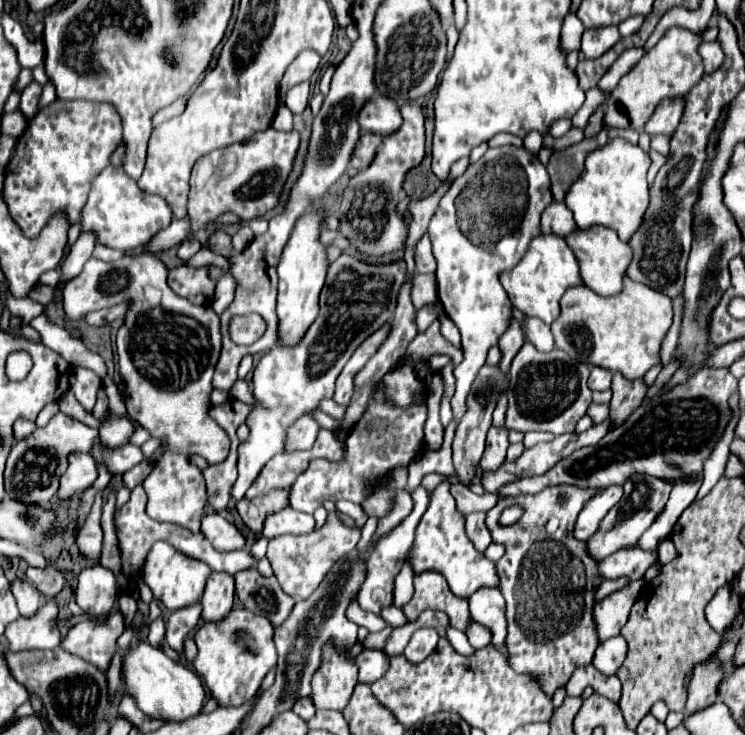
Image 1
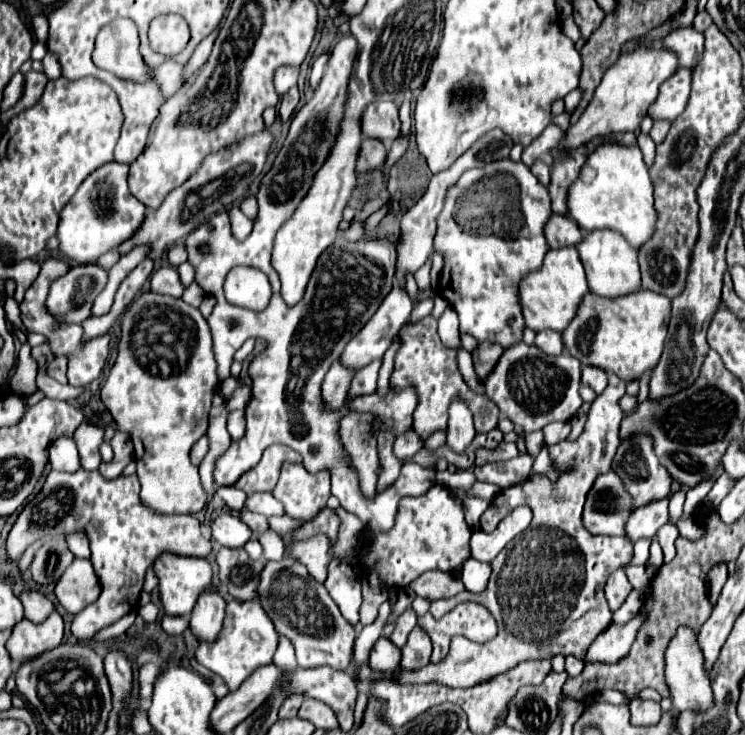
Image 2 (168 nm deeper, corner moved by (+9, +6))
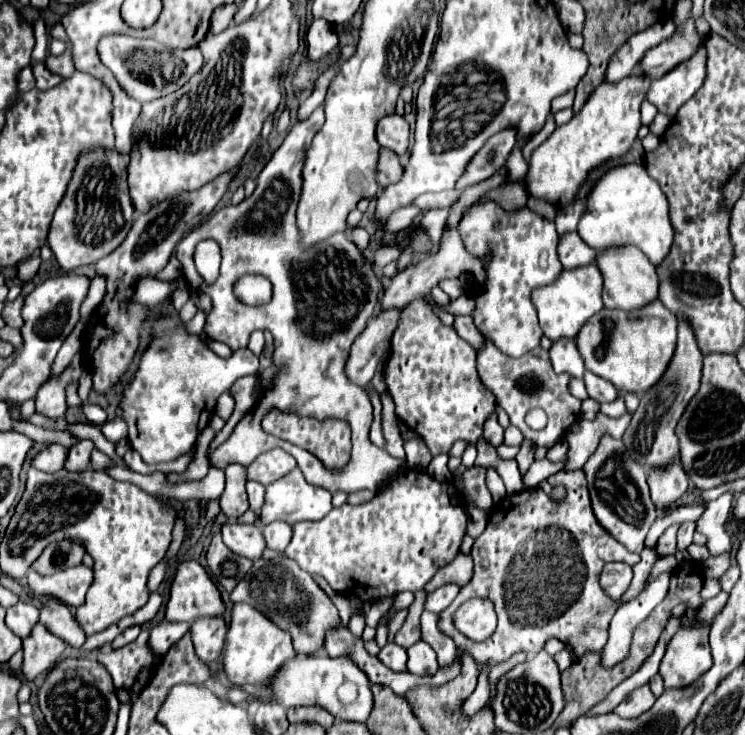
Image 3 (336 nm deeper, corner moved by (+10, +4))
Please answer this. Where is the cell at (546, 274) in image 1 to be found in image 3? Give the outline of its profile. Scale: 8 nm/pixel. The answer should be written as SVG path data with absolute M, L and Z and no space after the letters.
M590 264L584 268L576 268L574 272L564 270L556 280L556 284L538 288L532 294L532 300L538 310L538 320L544 330L544 336L554 342L558 338L576 338L580 328L586 324L586 320L604 308L602 284L604 284L604 278L600 274L600 268L596 264Z

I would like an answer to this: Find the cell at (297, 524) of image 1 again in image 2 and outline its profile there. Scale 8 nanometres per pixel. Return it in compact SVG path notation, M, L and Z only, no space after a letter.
M269 492L251 494L251 496L247 498L245 508L247 508L249 512L257 512L257 514L263 514L263 516L267 516L267 518L271 518L271 516L283 516L283 514L285 514L281 502L277 502L277 500L273 498L273 494L269 494Z

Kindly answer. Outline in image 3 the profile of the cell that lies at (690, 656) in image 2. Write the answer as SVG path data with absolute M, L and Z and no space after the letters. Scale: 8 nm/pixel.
M720 592L718 596L706 600L698 612L698 618L702 620L702 628L680 628L668 642L664 658L660 662L660 674L664 678L664 686L666 688L682 688L688 686L692 682L696 682L710 666L712 666L712 656L710 656L710 646L708 646L708 628L716 616L716 612L720 612L720 608L724 608L724 604L720 602L728 602L728 592Z

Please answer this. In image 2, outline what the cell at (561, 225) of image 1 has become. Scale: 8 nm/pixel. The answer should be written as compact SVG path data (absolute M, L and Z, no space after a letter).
M551 214L549 222L545 224L545 240L551 248L563 248L563 246L575 246L581 242L583 232L579 230L577 222L573 222L569 216L563 214Z

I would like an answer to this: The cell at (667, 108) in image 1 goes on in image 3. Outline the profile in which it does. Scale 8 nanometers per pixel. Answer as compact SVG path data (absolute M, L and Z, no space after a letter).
M704 42L698 50L662 78L654 80L648 88L648 102L652 102L666 116L676 116L678 108L694 96L694 92L704 84L706 76L706 52Z

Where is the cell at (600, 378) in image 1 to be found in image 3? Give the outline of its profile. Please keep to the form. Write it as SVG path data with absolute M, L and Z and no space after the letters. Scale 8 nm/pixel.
M592 372L584 374L584 384L586 384L588 396L598 402L614 402L618 398L618 390L614 388L614 384Z

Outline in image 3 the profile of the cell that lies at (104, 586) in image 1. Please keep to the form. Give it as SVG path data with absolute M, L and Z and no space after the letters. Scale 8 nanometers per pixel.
M84 564L66 568L52 576L40 576L38 572L28 572L28 586L38 596L54 596L68 606L80 606L92 584L92 570Z

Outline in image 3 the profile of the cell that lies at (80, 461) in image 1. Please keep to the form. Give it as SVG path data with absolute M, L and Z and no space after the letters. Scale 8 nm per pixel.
M50 444L32 458L32 468L42 472L58 472L66 460L66 448L60 444Z

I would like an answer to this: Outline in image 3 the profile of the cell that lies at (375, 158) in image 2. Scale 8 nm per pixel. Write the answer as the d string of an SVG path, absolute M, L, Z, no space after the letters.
M382 148L380 150L380 162L378 162L378 184L384 188L404 174L404 166L400 164L400 158L396 152Z

